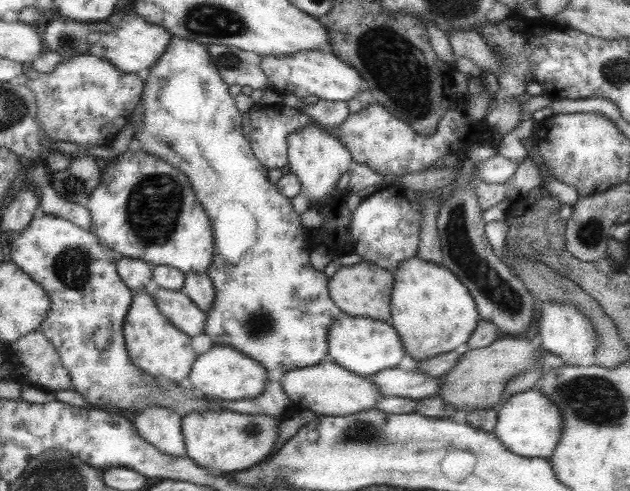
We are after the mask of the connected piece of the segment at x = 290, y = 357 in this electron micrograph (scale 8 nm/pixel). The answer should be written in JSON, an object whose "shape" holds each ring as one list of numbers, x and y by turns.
{"shape":[[171,38,170,44,166,47,166,52,157,60,157,62,148,70,143,77,144,86,141,94,141,117,136,128,133,128,132,134,133,145,137,150,143,150,148,154,153,154,162,161,169,163,170,166,182,172,186,176,188,183,191,185,196,199,202,205,207,217,210,219,213,236,215,253,206,274,211,278,214,285,214,303,207,311,207,317,204,327,204,333,210,336,214,345,226,345,243,352,256,362,259,362,265,369,289,371,309,366,314,366,321,361,328,359,328,333,330,327,338,322,344,316,342,310,334,305,330,299,328,281,329,277,323,272,316,270,310,264,310,248,308,243,312,231,302,226,300,215,294,211,291,199,282,195,276,185,270,182,267,177,268,169,258,161,254,156,249,139,246,138,241,120,242,114,238,111,234,97,228,91,228,85,222,80,217,66,214,66,213,60,210,58,209,49,206,44,184,40,183,38]]}

